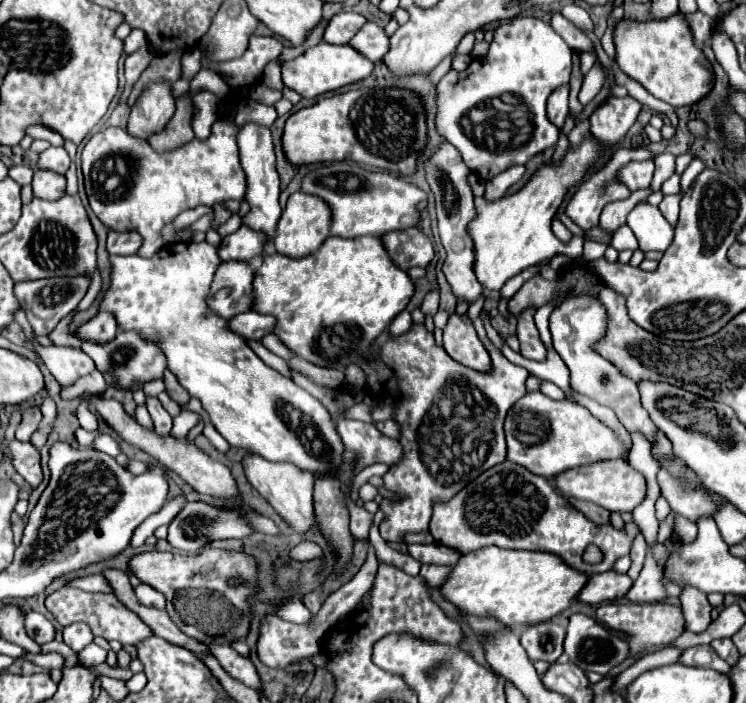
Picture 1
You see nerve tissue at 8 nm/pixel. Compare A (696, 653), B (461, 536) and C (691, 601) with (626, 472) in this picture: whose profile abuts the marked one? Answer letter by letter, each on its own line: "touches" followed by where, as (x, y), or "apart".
A: apart
B: touches (558, 491)
C: apart

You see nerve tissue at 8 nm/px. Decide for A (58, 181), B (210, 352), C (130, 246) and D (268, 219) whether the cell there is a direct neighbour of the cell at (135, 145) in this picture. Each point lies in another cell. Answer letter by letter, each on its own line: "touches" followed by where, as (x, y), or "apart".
A: apart
B: touches (152, 255)
C: touches (130, 231)
D: touches (240, 162)

